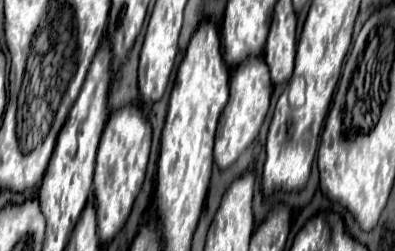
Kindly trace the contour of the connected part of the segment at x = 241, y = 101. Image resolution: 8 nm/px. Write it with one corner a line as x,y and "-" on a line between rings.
262,57
248,59
246,63
234,69
232,79
230,79
230,99
222,111
222,117
218,123
216,145
214,145
214,161
220,169
228,169
240,157
240,153
254,143
266,119
266,113
270,107
270,95
272,95
270,71

